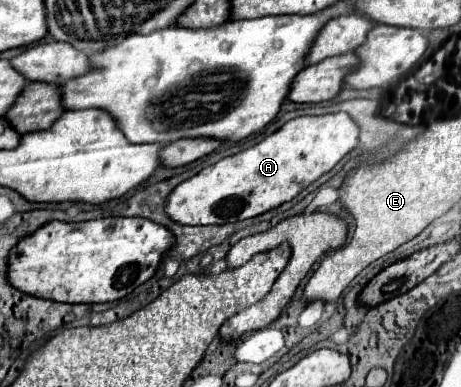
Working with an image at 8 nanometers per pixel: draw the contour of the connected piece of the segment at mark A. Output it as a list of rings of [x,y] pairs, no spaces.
[[[347,113],[297,117],[261,143],[225,157],[179,183],[165,201],[165,213],[181,225],[223,225],[261,215],[291,201],[305,187],[331,171],[359,141],[359,127]]]

